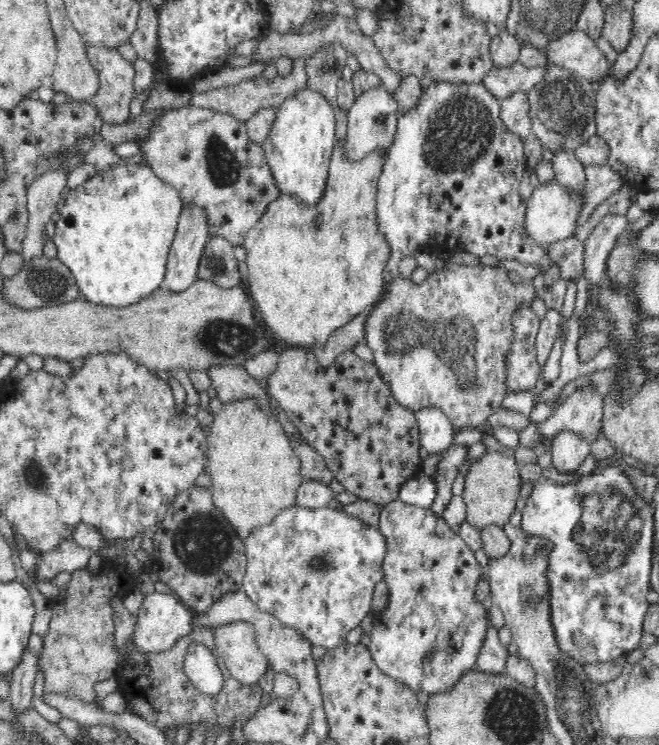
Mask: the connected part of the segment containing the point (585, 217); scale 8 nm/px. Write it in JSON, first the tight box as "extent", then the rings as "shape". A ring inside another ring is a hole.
{"extent":[577,166,627,227],"shape":[[[593,166],[584,167],[587,208],[579,214],[580,220],[577,227],[583,226],[588,222],[592,212],[600,207],[612,194],[622,190],[627,185],[626,182],[614,170],[608,166]]]}

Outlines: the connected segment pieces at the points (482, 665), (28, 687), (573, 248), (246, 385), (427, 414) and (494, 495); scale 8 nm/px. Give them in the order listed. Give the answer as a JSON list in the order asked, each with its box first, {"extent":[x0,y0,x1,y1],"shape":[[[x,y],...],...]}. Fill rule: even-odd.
[{"extent":[476,608,509,674],"shape":[[[487,608],[486,617],[488,617],[488,632],[486,632],[482,649],[477,657],[476,669],[484,673],[504,674],[506,672],[506,662],[509,660],[508,648],[500,642],[498,630],[491,624]]]},{"extent":[9,648,38,715],"shape":[[[27,648],[20,665],[9,678],[9,700],[16,715],[26,713],[32,706],[33,687],[38,670],[37,656],[34,656]]]},{"extent":[546,236,584,281],"shape":[[[576,236],[546,246],[551,264],[559,266],[564,281],[576,281],[584,270],[584,246]]]},{"extent":[205,363,276,414],"shape":[[[212,363],[205,369],[222,403],[252,397],[266,411],[271,414],[276,412],[270,405],[262,382],[252,378],[241,364],[220,366],[219,363]]]},{"extent":[415,407,457,454],"shape":[[[436,407],[422,408],[415,412],[419,426],[421,448],[430,454],[442,454],[453,446],[457,428],[443,410]]]},{"extent":[461,450,523,531],"shape":[[[486,450],[470,465],[464,482],[461,498],[467,509],[467,523],[479,531],[486,526],[499,526],[503,529],[504,524],[510,520],[510,514],[516,508],[516,500],[523,486],[520,469],[514,461],[514,456]]]}]

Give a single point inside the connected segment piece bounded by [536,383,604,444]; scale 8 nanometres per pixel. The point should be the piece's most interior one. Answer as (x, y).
(582, 412)

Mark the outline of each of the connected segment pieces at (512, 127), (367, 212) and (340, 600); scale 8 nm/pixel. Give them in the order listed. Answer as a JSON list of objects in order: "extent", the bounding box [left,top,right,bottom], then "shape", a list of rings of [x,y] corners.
[{"extent":[500,92,533,140],"shape":[[[514,92],[501,100],[500,118],[503,126],[512,134],[519,135],[521,140],[533,132],[529,108],[529,98],[524,92]]]},{"extent":[243,142,391,349],"shape":[[[346,142],[343,146],[333,147],[331,162],[329,164],[329,178],[325,182],[325,190],[322,192],[322,198],[316,204],[307,204],[305,200],[300,200],[299,196],[291,194],[280,194],[269,204],[267,210],[260,216],[260,221],[247,234],[243,246],[246,248],[245,263],[248,267],[248,292],[256,302],[256,313],[260,314],[263,324],[271,330],[271,333],[279,338],[279,341],[286,346],[293,348],[314,349],[316,342],[318,346],[324,346],[328,338],[334,334],[334,330],[340,326],[346,326],[352,318],[364,312],[371,310],[382,298],[384,292],[383,270],[388,262],[391,247],[388,246],[387,236],[384,236],[380,228],[379,218],[377,217],[377,184],[383,170],[383,160],[386,156],[386,150],[383,147],[377,147],[376,150],[369,151],[365,158],[360,160],[351,160],[346,149]]]},{"extent":[241,504,385,648],"shape":[[[295,504],[278,511],[268,524],[254,526],[243,542],[247,566],[241,589],[263,613],[296,629],[312,646],[336,648],[346,641],[350,630],[372,613],[372,598],[366,592],[373,592],[375,584],[384,581],[381,563],[385,540],[377,527],[368,526],[338,508],[306,509]]]}]

